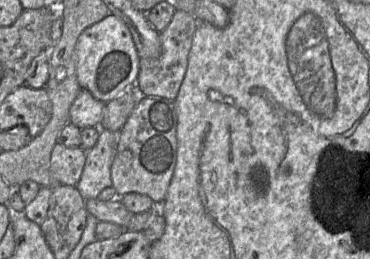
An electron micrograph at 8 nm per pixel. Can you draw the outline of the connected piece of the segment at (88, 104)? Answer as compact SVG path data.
M81 89L69 111L69 122L79 129L99 127L104 103L97 100L86 89Z

